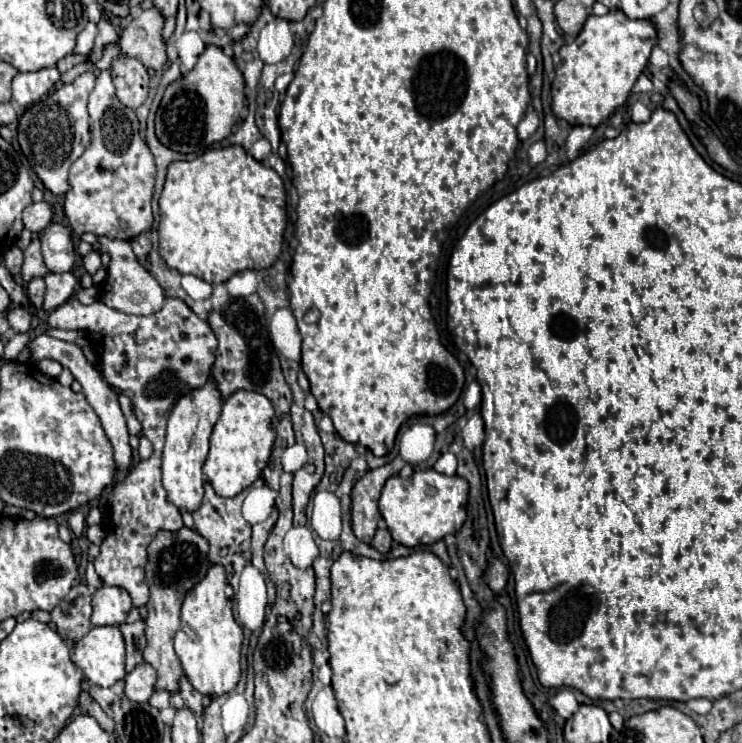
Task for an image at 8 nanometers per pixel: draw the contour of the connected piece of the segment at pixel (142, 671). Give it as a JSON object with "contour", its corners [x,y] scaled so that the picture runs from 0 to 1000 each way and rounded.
{"contour":[[[191,891],[175,907],[170,907],[167,918],[170,918],[167,934],[178,945],[199,945],[210,921],[210,902],[202,894]]]}

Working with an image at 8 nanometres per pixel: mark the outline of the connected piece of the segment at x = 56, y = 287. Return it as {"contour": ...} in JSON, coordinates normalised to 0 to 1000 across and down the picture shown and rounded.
{"contour":[[[67,366],[62,371],[62,398],[59,398],[59,417],[73,417],[97,401],[102,390],[102,371],[97,366]]]}

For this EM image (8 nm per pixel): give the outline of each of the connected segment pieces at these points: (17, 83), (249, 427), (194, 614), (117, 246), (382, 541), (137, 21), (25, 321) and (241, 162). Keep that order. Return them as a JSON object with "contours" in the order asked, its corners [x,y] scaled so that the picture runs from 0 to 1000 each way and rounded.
{"contours":[[[[57,92],[49,97],[22,100],[16,108],[16,135],[27,143],[51,137],[81,108],[78,92]]],[[[321,525],[302,538],[299,557],[283,590],[283,611],[275,622],[275,638],[288,654],[288,662],[313,670],[332,659],[358,630],[372,590],[372,552],[356,530]]],[[[286,759],[278,775],[253,794],[245,810],[245,837],[251,848],[240,848],[235,859],[235,872],[253,910],[256,921],[275,937],[294,937],[310,931],[323,915],[323,869],[326,845],[315,834],[313,813],[302,797],[305,770],[296,759]]],[[[132,320],[137,336],[148,342],[148,358],[146,358],[146,374],[135,385],[135,404],[146,409],[148,415],[156,415],[162,420],[213,420],[221,409],[221,390],[213,382],[213,377],[186,353],[181,345],[175,326],[170,323],[143,323]]],[[[509,713],[504,727],[501,727],[501,735],[512,743],[512,746],[523,746],[526,738],[528,738],[528,721],[523,713]]],[[[210,11],[186,16],[164,43],[164,73],[189,81],[197,94],[218,94],[224,86],[218,38],[221,24]]],[[[32,412],[13,415],[11,423],[8,423],[8,428],[11,428],[11,433],[13,433],[13,439],[16,439],[19,447],[38,447],[43,425],[40,425],[40,420]]],[[[323,194],[278,202],[256,218],[232,218],[226,223],[224,248],[216,264],[213,342],[229,361],[243,369],[261,369],[280,382],[305,380],[326,363],[364,361],[380,336],[380,318],[385,307],[383,277],[385,261],[380,240],[367,226],[342,215]]]]}

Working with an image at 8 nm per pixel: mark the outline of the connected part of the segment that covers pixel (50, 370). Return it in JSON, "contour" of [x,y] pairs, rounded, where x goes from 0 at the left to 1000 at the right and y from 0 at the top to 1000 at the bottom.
{"contour":[[[54,485],[51,487],[51,495],[62,503],[62,506],[70,506],[70,509],[78,509],[81,501],[84,501],[84,493],[73,485]]]}

